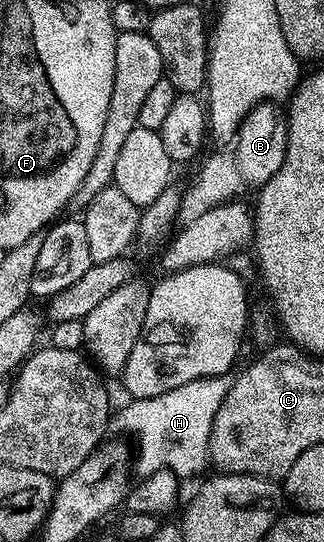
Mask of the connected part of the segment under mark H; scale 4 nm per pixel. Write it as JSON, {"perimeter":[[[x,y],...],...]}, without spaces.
{"perimeter":[[[234,373],[222,374],[189,380],[189,384],[181,384],[181,388],[173,388],[161,396],[128,401],[128,406],[119,415],[114,415],[113,426],[135,437],[134,469],[143,476],[168,470],[180,480],[208,469],[213,420],[217,408],[221,408],[221,400],[229,396],[229,388],[234,382]]]}

